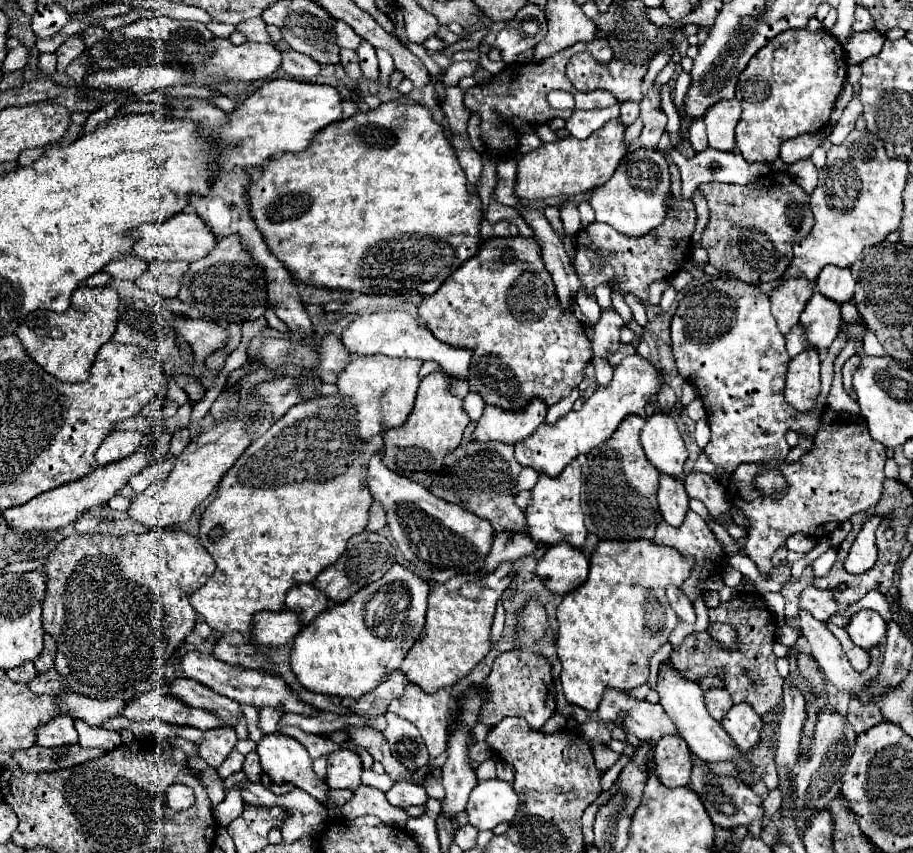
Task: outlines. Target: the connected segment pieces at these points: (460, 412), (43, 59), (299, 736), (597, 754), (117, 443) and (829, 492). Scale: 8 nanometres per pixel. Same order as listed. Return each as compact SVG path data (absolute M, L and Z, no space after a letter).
M432 372L420 380L414 408L406 422L384 432L384 464L414 482L424 482L430 474L442 468L442 460L462 442L462 432L470 418L462 408L462 400L448 392L448 376Z
M40 54L38 58L38 68L42 74L50 76L56 70L56 56L54 54Z
M278 728L278 732L298 740L302 746L306 746L306 750L308 750L312 760L316 760L320 756L326 756L332 750L332 742L328 738L318 736L318 734L306 734L300 728Z
M594 746L594 758L596 758L596 764L602 768L602 772L606 772L608 768L612 768L612 764L618 760L618 752L614 752L612 748L608 746Z
M138 430L110 432L110 436L106 436L102 446L96 450L96 460L100 466L106 466L130 456L136 450L138 450Z
M828 410L820 422L810 452L796 462L772 460L776 468L782 468L786 480L790 480L786 500L758 500L758 496L754 496L754 488L750 488L754 472L760 472L768 466L768 462L746 462L734 470L726 486L728 504L748 518L746 534L738 538L736 544L756 564L758 572L764 578L770 578L774 570L770 558L778 548L786 546L788 536L796 532L804 532L808 536L828 536L854 512L868 512L878 504L882 496L884 462L886 446L872 440L858 416Z

